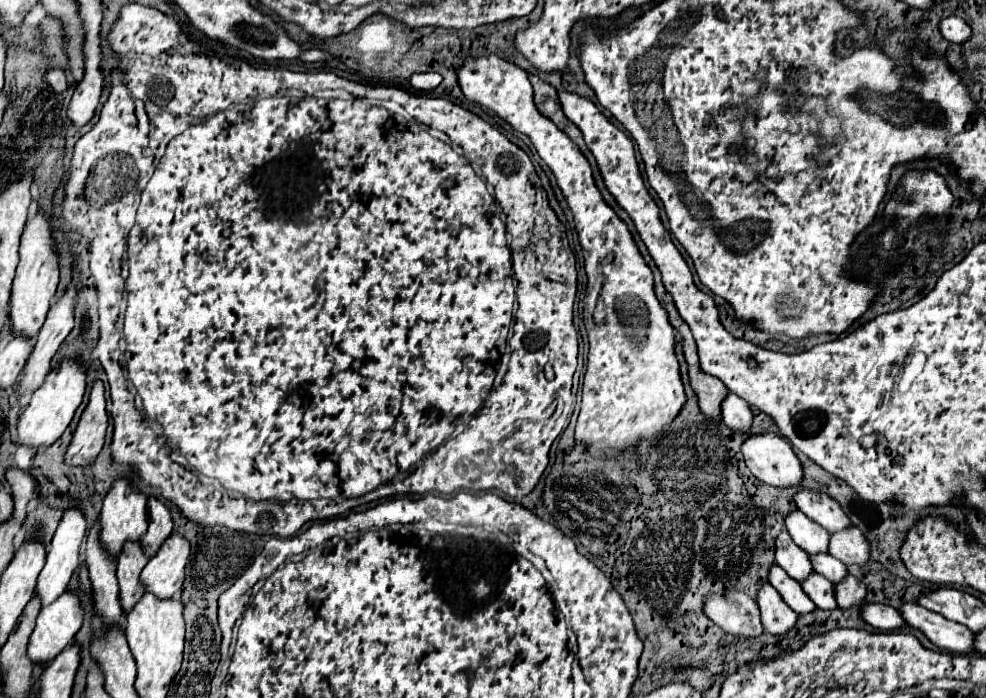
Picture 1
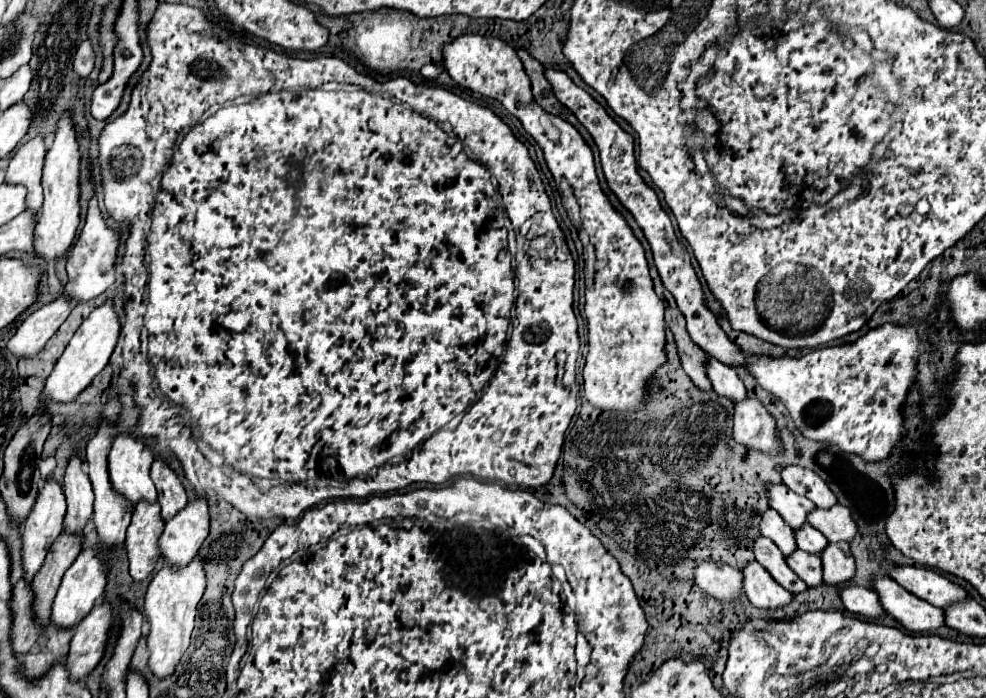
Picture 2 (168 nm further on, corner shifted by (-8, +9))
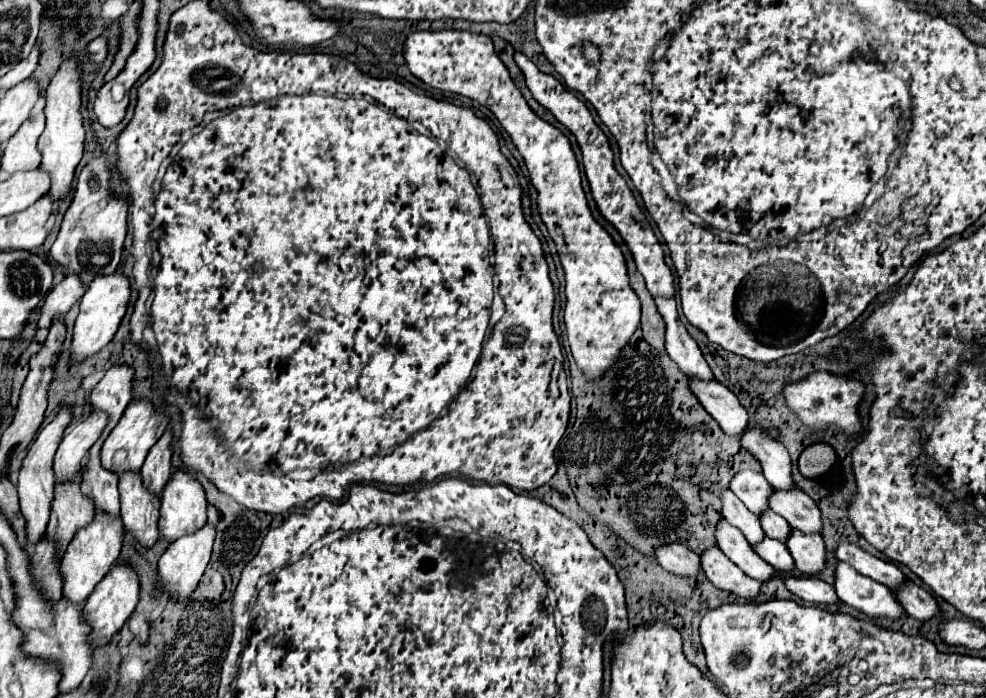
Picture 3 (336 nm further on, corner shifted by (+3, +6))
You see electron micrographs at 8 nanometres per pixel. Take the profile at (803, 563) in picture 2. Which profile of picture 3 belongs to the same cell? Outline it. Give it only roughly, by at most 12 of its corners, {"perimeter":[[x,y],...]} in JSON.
{"perimeter":[[779,540],[751,546],[779,572],[793,572],[795,562]]}

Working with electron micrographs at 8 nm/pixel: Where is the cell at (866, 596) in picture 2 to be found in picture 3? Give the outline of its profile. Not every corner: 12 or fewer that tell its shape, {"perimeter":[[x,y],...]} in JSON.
{"perimeter":[[787,576],[785,588],[813,604],[841,604],[815,576]]}

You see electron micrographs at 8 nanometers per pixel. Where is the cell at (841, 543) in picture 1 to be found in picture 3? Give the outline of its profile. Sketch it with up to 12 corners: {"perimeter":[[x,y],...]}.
{"perimeter":[[797,486],[769,508],[805,534],[821,532],[817,504]]}

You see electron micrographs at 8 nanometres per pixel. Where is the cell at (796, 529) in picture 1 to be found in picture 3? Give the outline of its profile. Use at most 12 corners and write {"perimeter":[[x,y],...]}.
{"perimeter":[[737,472],[729,488],[755,514],[773,488],[761,472]]}

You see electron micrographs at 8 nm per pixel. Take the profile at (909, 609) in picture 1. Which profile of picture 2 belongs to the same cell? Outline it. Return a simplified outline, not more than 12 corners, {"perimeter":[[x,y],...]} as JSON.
{"perimeter":[[874,577],[886,613],[914,633],[946,627],[944,609]]}

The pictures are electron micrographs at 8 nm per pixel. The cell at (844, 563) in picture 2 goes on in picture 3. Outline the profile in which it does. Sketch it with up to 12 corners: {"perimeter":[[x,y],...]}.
{"perimeter":[[791,528],[785,542],[795,566],[815,574],[825,566],[819,534]]}

